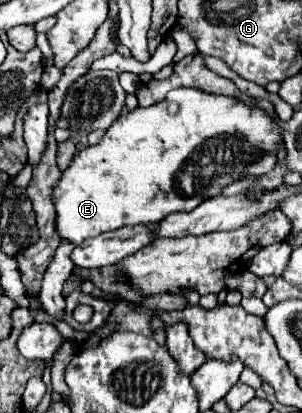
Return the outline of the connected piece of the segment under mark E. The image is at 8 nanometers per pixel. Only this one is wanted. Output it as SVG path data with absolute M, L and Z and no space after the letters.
M195 88L171 90L167 100L159 104L133 112L125 110L97 146L83 148L75 154L71 166L63 170L61 180L53 188L53 204L57 208L55 230L61 240L77 246L85 238L121 226L157 224L173 212L191 212L203 200L221 194L223 186L231 184L235 174L245 170L263 152L277 154L275 144L281 140L281 128L259 106L249 108L235 98L205 94Z

